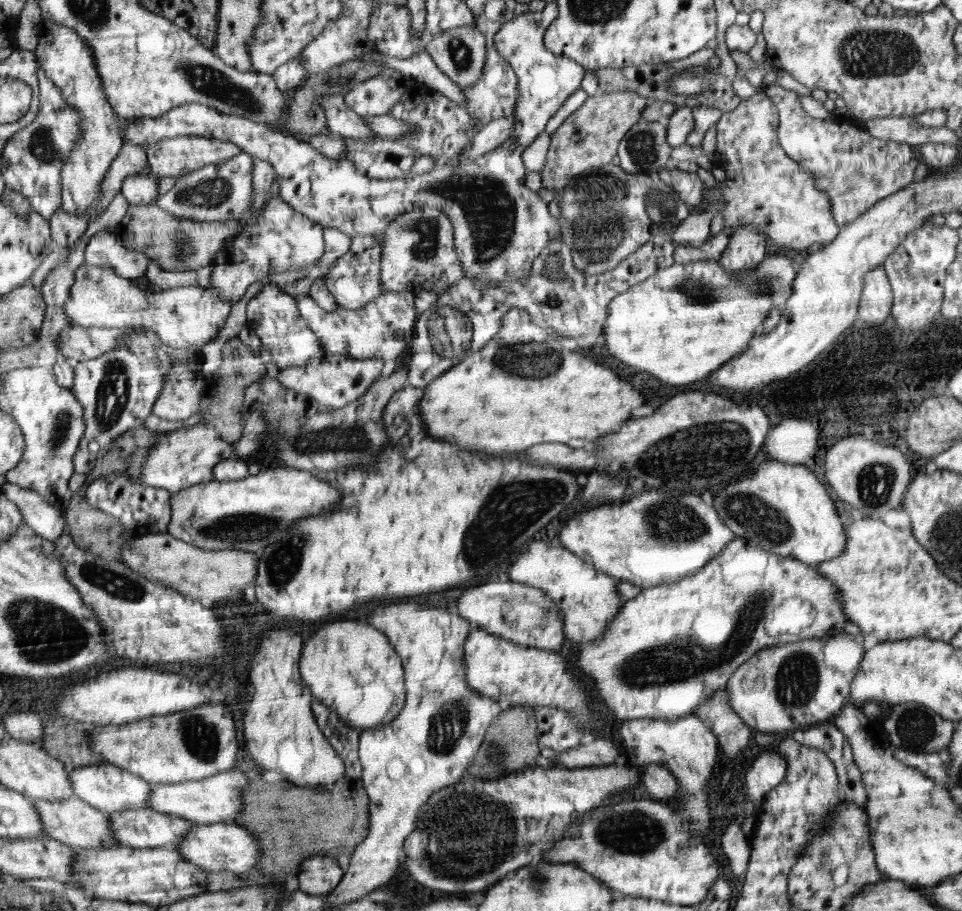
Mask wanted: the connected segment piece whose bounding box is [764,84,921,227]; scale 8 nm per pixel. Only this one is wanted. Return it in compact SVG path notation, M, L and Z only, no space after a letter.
M777 84L764 87L764 93L772 99L772 103L778 109L778 140L785 151L786 157L799 164L802 170L812 174L814 185L817 190L828 194L834 220L838 226L844 226L866 211L876 202L894 194L896 191L909 185L914 178L916 166L921 162L916 158L913 146L902 144L893 140L884 140L875 137L867 131L865 125L845 119L834 119L833 121L813 118L804 112L796 92L785 89Z

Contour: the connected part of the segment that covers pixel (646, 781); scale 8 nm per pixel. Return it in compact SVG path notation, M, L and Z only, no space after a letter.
M661 765L639 766L642 778L642 788L648 792L651 799L668 803L678 798L678 778L672 770Z

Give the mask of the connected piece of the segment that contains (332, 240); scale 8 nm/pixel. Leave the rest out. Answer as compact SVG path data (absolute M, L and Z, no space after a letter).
M324 228L324 254L311 267L307 268L309 277L316 279L328 273L330 266L350 250L352 238L338 228Z

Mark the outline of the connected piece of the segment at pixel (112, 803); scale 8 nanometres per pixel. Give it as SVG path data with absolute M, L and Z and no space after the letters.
M101 762L99 765L72 768L70 778L74 782L76 797L89 802L90 806L98 807L98 810L105 811L108 815L124 810L148 808L150 796L153 796L153 784L122 767L106 762Z

